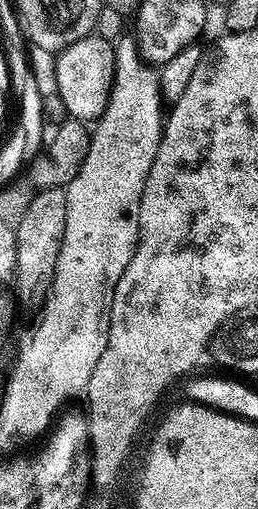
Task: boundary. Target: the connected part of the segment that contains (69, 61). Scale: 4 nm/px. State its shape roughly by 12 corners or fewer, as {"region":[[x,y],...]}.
{"region":[[95,33],[56,59],[54,91],[67,114],[106,109],[116,49]]}

